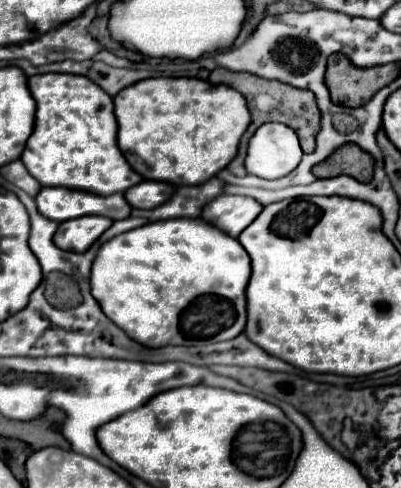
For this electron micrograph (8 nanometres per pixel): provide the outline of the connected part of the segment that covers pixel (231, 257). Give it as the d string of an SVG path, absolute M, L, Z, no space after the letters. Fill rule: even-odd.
M179 218L179 220L159 220L159 222L149 222L141 228L129 230L125 234L119 234L115 238L111 238L109 242L105 242L99 252L97 258L93 260L93 268L91 268L91 294L93 298L99 302L101 310L105 312L105 316L109 320L113 320L129 338L137 340L139 344L145 344L149 348L161 348L161 346L205 346L211 342L223 342L227 338L235 338L245 330L245 322L247 322L247 298L245 298L245 288L249 284L249 254L245 252L245 248L239 244L237 238L227 236L223 230L215 228L213 224L207 224L207 220L203 218Z

